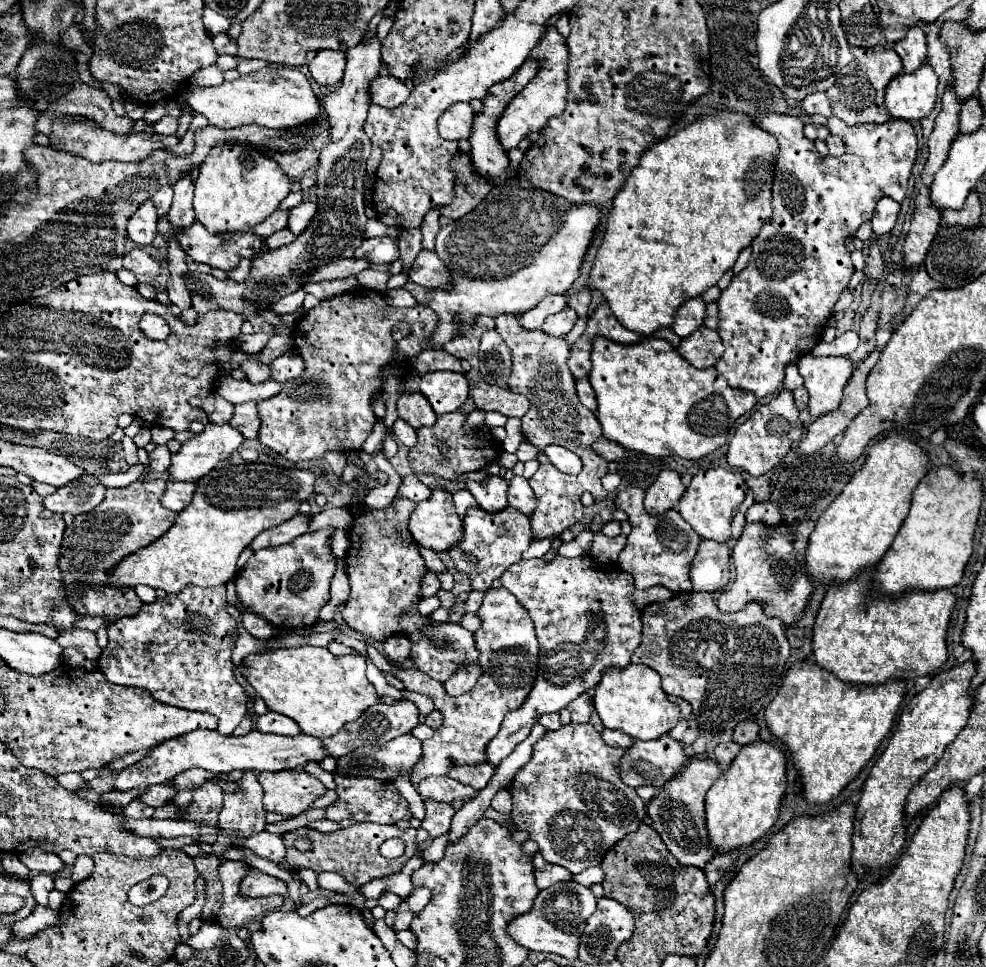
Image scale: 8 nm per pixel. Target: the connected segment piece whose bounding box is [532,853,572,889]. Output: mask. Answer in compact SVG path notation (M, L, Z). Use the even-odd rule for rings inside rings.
M536 853L532 859L534 859L534 875L538 889L546 889L558 881L568 881L572 875L568 869L548 863L540 853Z

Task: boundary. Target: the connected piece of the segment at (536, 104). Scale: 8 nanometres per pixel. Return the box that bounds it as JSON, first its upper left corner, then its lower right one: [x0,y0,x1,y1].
[498,25,570,151]

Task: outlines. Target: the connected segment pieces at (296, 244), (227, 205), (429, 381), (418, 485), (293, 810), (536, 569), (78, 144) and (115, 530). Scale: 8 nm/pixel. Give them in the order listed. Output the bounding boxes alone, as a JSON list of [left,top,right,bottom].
[[184,35,382,317],[194,143,290,233],[420,371,470,415],[398,475,431,501],[258,771,326,817],[484,555,642,765],[52,121,180,161],[60,479,176,621]]

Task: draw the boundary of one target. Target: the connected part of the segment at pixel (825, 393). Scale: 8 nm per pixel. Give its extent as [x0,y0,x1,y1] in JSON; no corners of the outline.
[798,353,852,417]

